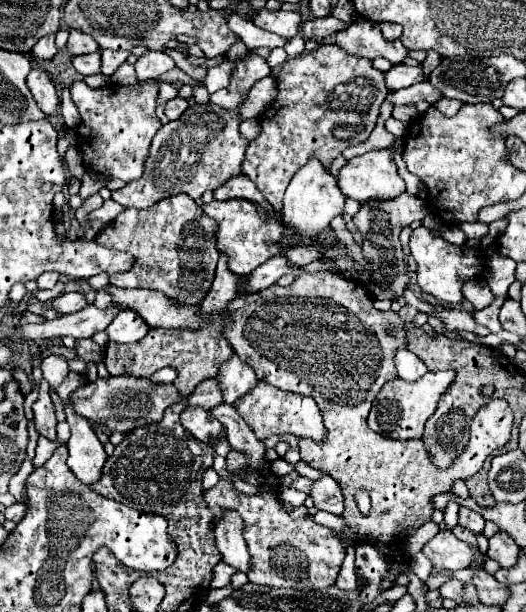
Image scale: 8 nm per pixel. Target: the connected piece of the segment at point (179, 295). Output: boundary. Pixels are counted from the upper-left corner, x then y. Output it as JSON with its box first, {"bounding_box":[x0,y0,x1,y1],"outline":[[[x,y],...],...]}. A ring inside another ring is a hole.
{"bounding_box":[96,194,220,304],"outline":[[[178,194],[160,200],[146,210],[124,210],[102,228],[96,240],[106,248],[126,250],[136,256],[136,264],[130,272],[110,276],[114,286],[158,290],[176,298],[180,304],[200,304],[212,286],[214,268],[220,256],[214,242],[216,228],[218,224],[210,220],[190,196]]]}

